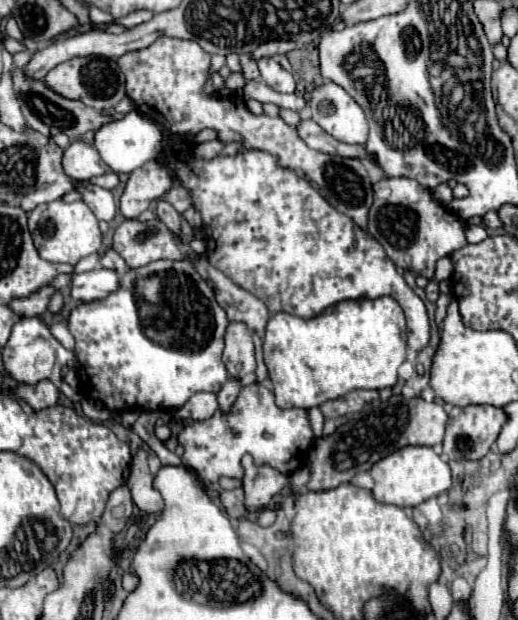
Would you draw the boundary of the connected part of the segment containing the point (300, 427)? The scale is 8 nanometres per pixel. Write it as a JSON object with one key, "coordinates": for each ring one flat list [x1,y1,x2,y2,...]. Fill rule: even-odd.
{"coordinates":[[255,382,241,388,229,412,217,410,209,420,185,424,177,440,185,448,181,456,183,466,193,470,207,490,221,490,219,478,243,478,241,458,245,454,251,454,259,466,267,464,283,474,301,468,307,462,307,454,315,436,305,410,279,408,273,392]]}

